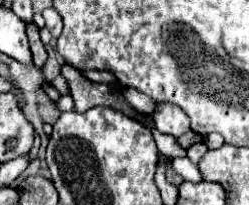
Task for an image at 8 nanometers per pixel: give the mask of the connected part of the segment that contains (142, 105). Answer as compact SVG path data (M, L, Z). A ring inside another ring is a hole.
M125 89L123 95L125 95L125 99L129 101L129 105L133 105L137 111L141 111L141 113L145 113L145 115L151 115L151 113L153 113L155 101L153 101L151 97L145 97L143 93L139 93L139 91L135 91L135 89Z

